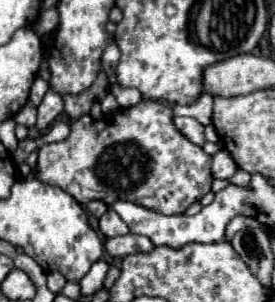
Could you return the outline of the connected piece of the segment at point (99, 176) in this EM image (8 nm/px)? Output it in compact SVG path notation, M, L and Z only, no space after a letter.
M143 101L135 107L119 109L113 115L115 121L109 117L95 121L89 115L71 121L71 135L65 141L47 143L39 149L35 177L43 183L61 187L83 205L91 199L99 199L107 205L113 201L131 201L155 209L163 215L181 215L191 203L201 201L201 197L211 191L211 157L175 129L173 113L167 103Z

